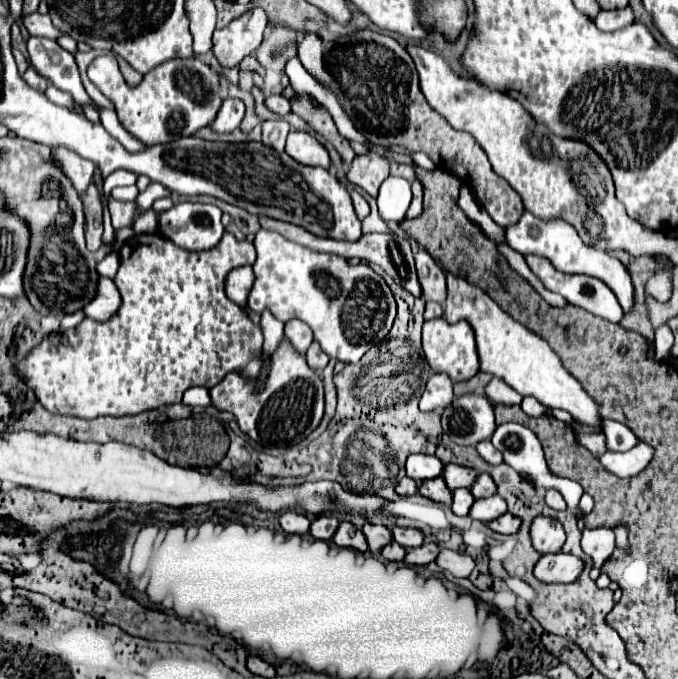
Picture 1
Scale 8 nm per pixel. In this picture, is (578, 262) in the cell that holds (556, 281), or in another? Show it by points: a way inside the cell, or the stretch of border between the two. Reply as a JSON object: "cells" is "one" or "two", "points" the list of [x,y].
{"cells":"two","points":[[524,255],[534,254],[535,256],[546,258],[559,272],[564,272],[565,274],[584,274],[600,278],[611,288],[618,300]]}

